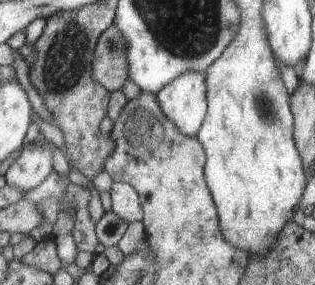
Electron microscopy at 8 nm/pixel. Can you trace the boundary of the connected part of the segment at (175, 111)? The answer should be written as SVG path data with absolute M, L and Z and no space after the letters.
M185 72L156 94L163 112L187 136L197 136L208 115L206 72Z

